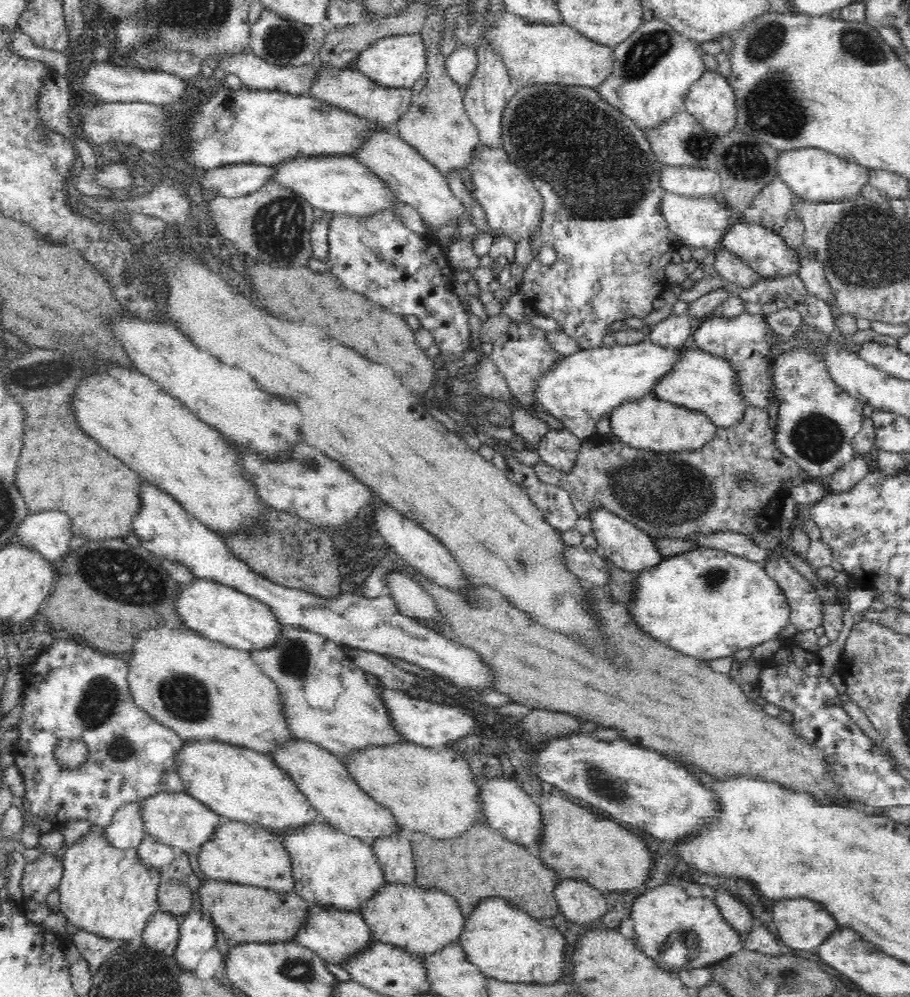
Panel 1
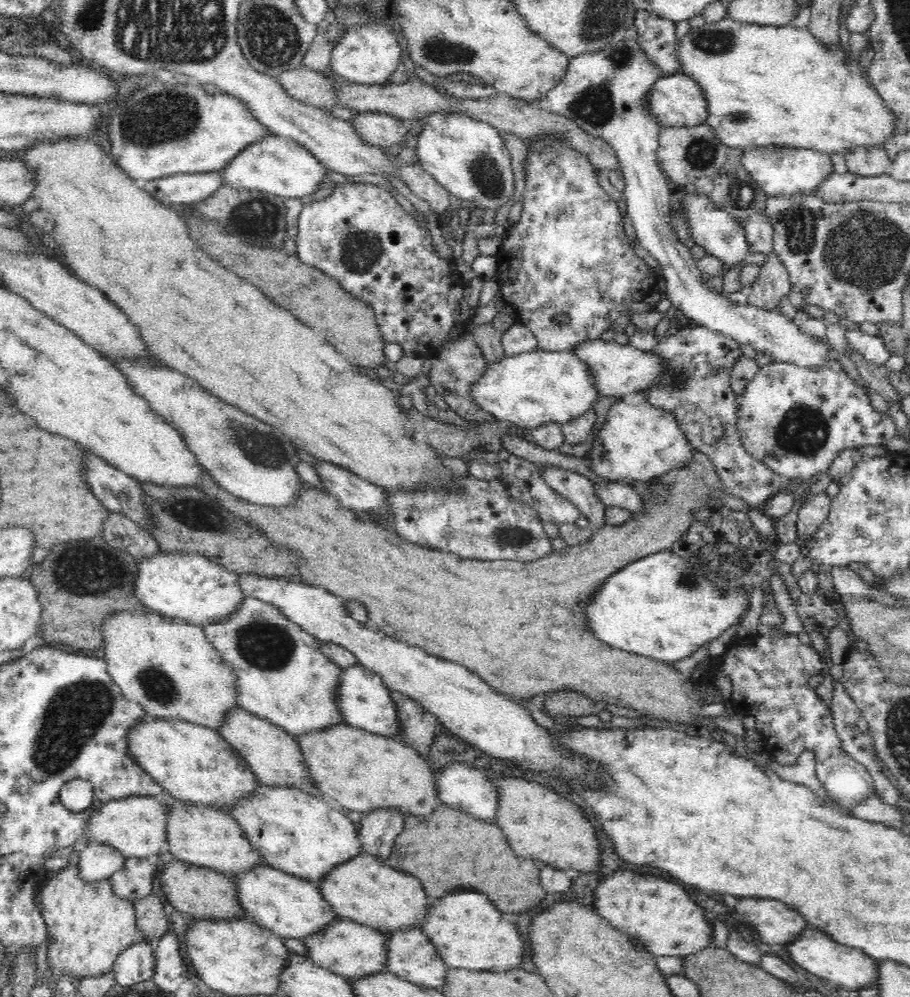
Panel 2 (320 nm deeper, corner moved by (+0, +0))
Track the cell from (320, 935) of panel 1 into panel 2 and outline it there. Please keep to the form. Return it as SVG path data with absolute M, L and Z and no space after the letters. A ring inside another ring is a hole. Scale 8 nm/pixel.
M258 864L246 874L234 874L232 879L238 883L238 897L248 911L252 922L268 929L274 935L306 942L309 938L324 933L326 928L336 922L339 916L330 903L324 899L318 885L278 871L266 864Z

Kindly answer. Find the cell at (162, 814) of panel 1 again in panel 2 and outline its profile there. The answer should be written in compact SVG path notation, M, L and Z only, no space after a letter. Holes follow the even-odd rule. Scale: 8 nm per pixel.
M133 796L111 800L103 804L99 812L90 815L86 824L86 834L71 846L74 850L82 850L92 841L102 841L120 849L126 858L154 859L168 848L168 803L163 797Z

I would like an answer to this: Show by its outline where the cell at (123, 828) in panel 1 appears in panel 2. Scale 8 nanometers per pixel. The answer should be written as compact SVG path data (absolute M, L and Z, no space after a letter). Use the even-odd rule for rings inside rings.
M92 841L79 852L78 867L84 879L102 880L118 872L126 859L120 849L102 841Z

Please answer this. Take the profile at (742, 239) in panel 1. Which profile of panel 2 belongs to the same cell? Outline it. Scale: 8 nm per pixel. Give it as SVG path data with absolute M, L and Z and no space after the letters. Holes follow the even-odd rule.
M688 193L682 200L682 206L691 228L692 240L702 246L708 255L720 258L724 263L734 267L744 263L744 260L753 254L748 237L746 237L744 223L736 219L731 212L716 209L709 196Z

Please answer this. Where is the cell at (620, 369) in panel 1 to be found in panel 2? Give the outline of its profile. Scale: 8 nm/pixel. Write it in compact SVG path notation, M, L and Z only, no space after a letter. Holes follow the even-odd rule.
M540 348L506 356L498 364L488 366L484 378L474 384L474 399L496 419L506 419L517 427L535 429L555 422L564 425L592 410L600 391L590 365L574 351L545 351Z

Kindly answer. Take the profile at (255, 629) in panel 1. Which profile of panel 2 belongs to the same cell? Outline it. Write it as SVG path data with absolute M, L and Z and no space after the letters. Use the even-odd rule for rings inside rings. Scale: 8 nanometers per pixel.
M160 552L139 561L136 597L163 617L201 627L226 622L246 600L240 575L203 556Z

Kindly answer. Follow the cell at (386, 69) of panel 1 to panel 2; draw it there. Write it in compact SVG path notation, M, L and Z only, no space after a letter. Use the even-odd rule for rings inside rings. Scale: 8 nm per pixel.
M370 22L361 24L346 30L347 34L341 39L339 46L334 50L330 60L330 71L334 75L342 76L350 83L358 83L364 86L386 85L392 74L398 71L400 60L404 56L404 50L398 42L394 31L384 22Z

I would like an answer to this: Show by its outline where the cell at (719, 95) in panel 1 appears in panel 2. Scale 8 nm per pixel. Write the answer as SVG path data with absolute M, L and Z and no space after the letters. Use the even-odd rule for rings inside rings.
M684 72L665 75L658 80L648 99L663 127L705 124L711 116L700 83Z

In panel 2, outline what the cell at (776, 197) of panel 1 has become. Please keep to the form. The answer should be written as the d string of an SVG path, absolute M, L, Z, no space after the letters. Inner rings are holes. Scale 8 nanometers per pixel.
M766 209L751 212L744 225L753 253L769 255L773 252L774 227L768 219Z

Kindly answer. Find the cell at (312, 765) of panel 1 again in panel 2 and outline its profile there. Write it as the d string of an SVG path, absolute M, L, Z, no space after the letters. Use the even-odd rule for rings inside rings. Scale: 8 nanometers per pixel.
M239 707L230 712L225 728L218 732L234 747L235 753L250 765L260 784L297 788L312 795L320 794L300 743L282 728Z

